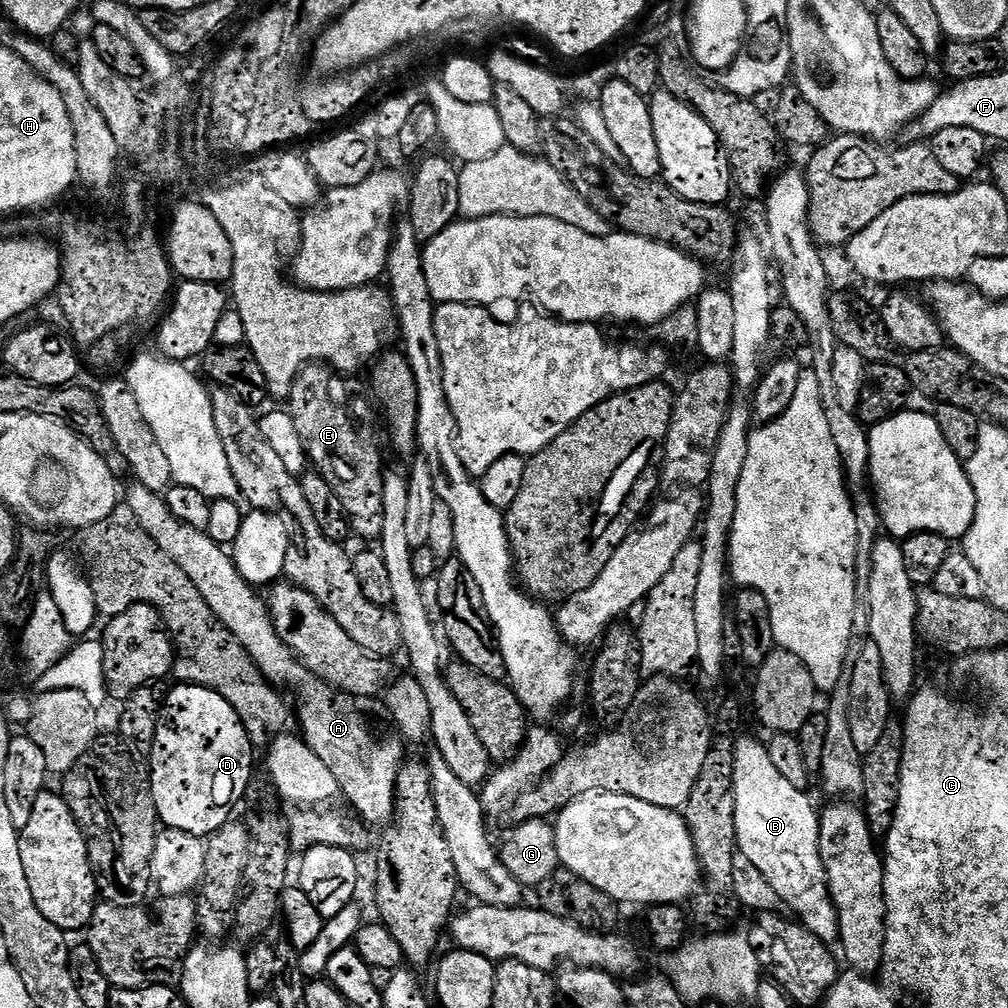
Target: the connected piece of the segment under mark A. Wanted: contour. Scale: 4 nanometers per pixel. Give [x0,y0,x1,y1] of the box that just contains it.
[126,482,406,825]

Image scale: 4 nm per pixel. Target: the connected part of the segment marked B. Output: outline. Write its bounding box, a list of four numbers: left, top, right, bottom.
[733,735,840,945]

